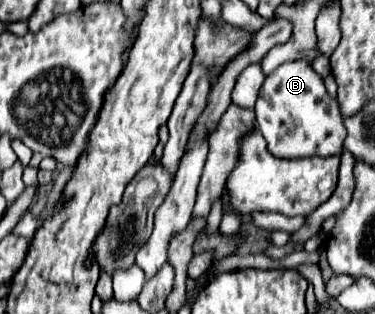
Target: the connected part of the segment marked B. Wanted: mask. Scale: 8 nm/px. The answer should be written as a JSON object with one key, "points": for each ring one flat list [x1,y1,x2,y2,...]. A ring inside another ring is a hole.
{"points":[[302,59,288,61,266,77,254,111,258,129,274,157,328,157,340,155,344,149,342,143,346,139,346,127,342,123,338,99,330,97,322,77]]}

